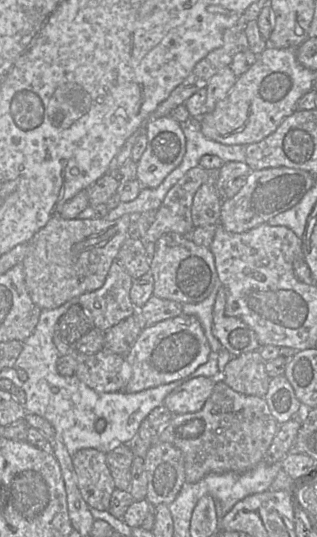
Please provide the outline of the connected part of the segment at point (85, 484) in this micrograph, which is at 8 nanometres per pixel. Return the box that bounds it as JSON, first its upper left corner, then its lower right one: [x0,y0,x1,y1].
[72,448,116,511]

